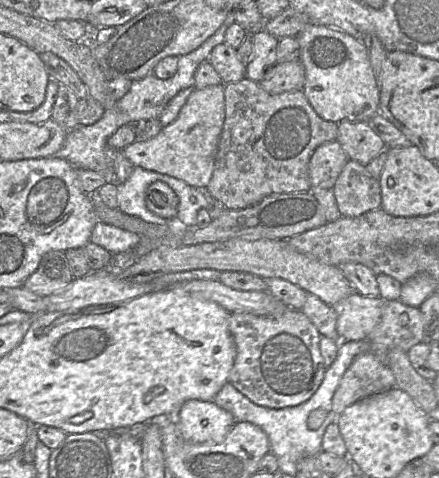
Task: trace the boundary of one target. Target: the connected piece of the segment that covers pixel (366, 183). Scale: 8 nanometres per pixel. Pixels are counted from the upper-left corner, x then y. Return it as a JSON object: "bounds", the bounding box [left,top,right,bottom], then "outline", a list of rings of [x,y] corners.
{"bounds":[332,159,381,217],"outline":[[[351,159],[339,174],[332,191],[343,217],[358,217],[381,207],[379,180],[369,174],[365,165]]]}

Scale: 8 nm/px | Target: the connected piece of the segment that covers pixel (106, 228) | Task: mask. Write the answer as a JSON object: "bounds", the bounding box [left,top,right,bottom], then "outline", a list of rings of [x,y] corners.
{"bounds":[90,221,141,255],"outline":[[[97,221],[92,230],[90,241],[114,255],[131,251],[140,243],[141,237]]]}

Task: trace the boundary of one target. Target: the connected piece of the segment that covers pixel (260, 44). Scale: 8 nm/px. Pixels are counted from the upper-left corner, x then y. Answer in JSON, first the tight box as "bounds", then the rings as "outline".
{"bounds":[246,30,279,82],"outline":[[[265,30],[252,33],[253,58],[246,66],[246,77],[260,82],[265,74],[276,64],[279,38]]]}

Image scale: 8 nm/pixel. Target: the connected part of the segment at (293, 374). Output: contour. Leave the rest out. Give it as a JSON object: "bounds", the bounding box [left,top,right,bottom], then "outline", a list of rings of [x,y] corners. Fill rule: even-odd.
{"bounds":[228,308,326,409],"outline":[[[289,308],[280,318],[230,313],[228,328],[236,347],[229,382],[256,405],[282,409],[307,402],[326,372],[320,353],[320,334],[301,311]]]}

